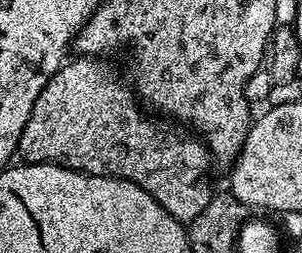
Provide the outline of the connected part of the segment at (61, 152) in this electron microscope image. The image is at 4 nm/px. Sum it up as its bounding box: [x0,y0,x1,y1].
[18,59,212,222]

